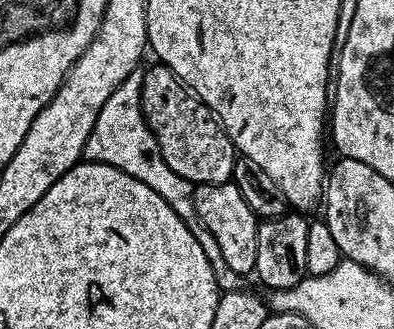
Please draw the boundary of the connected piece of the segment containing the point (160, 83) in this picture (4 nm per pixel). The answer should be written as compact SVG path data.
M155 65L144 70L142 112L150 132L154 132L158 140L162 160L166 160L178 176L194 184L213 186L229 181L237 169L238 151L216 113L189 90L170 67Z

